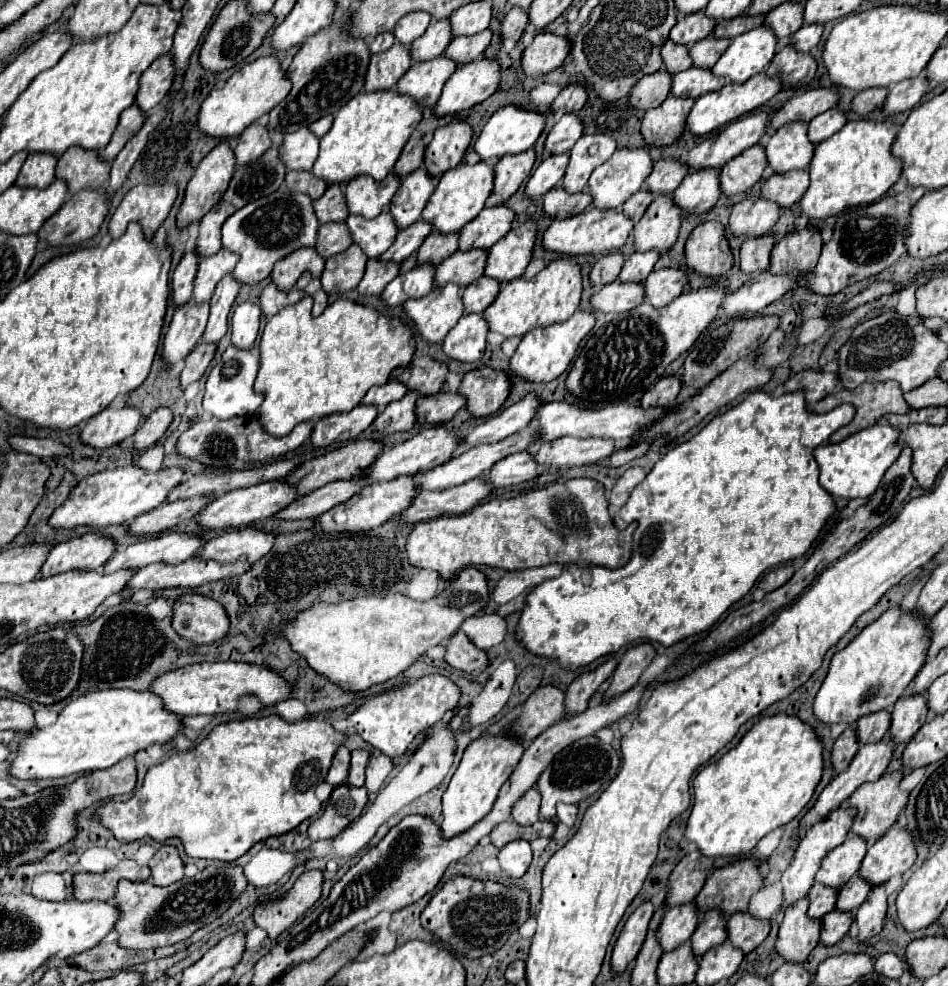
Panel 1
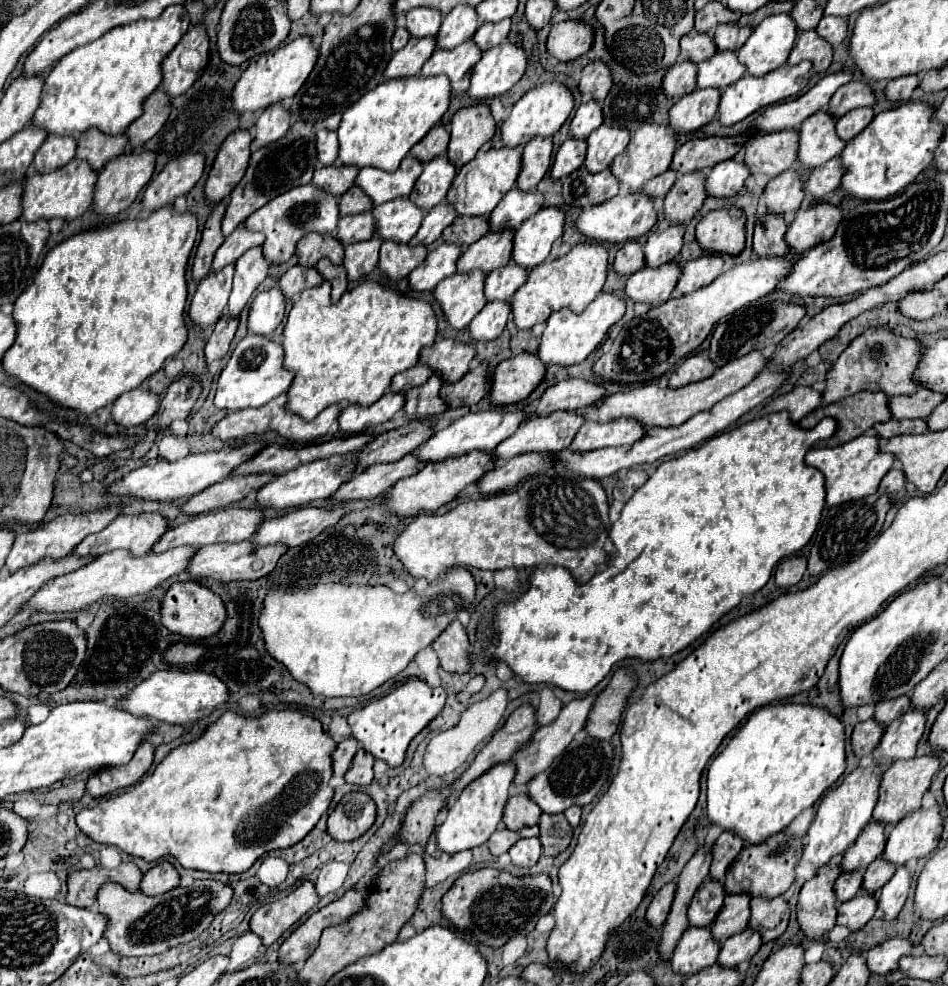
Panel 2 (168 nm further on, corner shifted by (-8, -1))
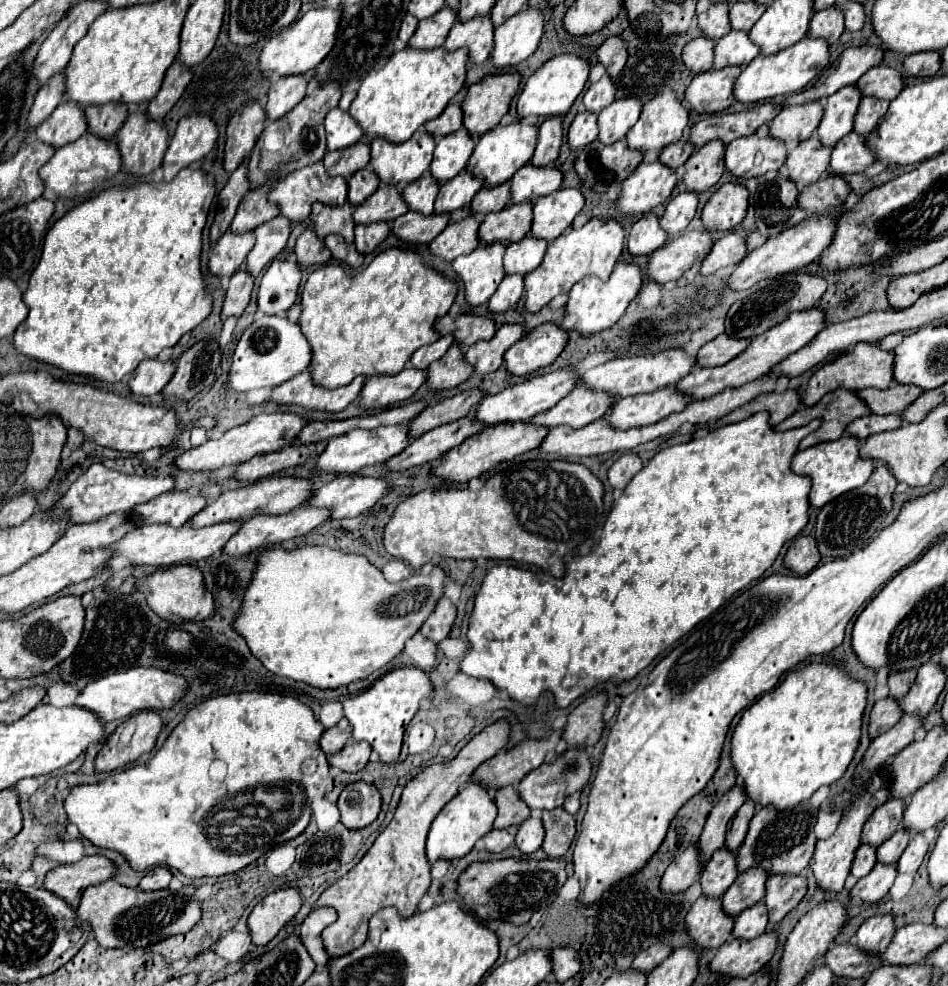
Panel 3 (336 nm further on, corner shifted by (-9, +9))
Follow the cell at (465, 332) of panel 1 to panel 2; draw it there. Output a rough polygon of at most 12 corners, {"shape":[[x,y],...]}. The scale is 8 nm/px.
{"shape":[[506,301],[486,303],[468,333],[474,341],[494,341],[506,327]]}

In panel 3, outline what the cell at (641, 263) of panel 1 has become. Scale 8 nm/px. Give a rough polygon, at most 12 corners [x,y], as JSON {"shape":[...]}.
{"shape":[[679,191],[665,207],[661,227],[681,233],[695,215],[699,193]]}

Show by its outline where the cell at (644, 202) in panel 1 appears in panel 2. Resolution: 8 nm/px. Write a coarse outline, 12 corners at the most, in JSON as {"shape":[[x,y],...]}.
{"shape":[[674,171],[650,179],[646,195],[662,199],[676,181]]}

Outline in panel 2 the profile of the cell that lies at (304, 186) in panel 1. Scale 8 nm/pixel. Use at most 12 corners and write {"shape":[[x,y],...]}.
{"shape":[[318,167],[312,185],[340,197],[354,185],[358,167]]}

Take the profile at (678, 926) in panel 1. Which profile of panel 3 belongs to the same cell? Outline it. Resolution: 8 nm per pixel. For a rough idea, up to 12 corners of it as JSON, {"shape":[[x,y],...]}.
{"shape":[[717,849],[701,873],[703,895],[721,897],[737,879],[735,853]]}

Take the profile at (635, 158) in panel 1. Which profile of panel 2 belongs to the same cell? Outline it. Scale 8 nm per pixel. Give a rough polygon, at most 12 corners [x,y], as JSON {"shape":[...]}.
{"shape":[[642,125],[610,165],[630,193],[666,171],[670,127]]}

